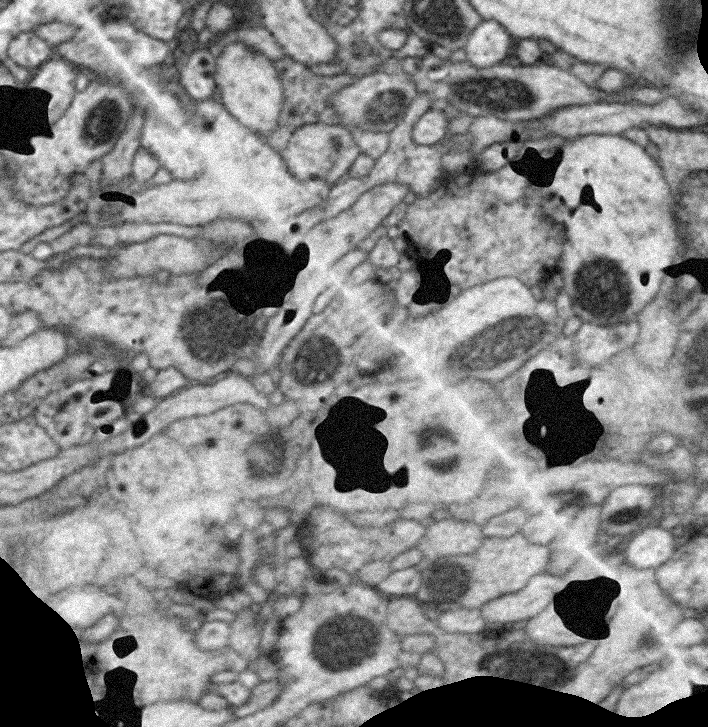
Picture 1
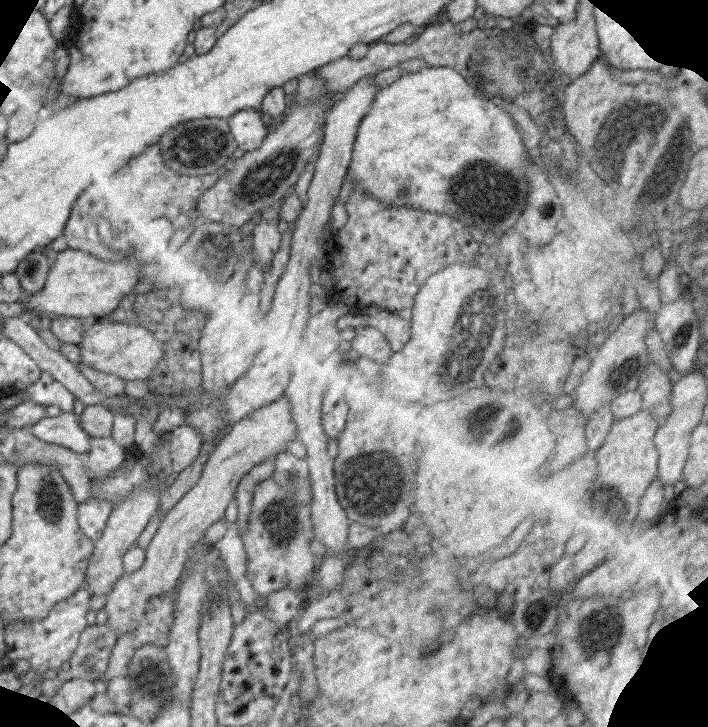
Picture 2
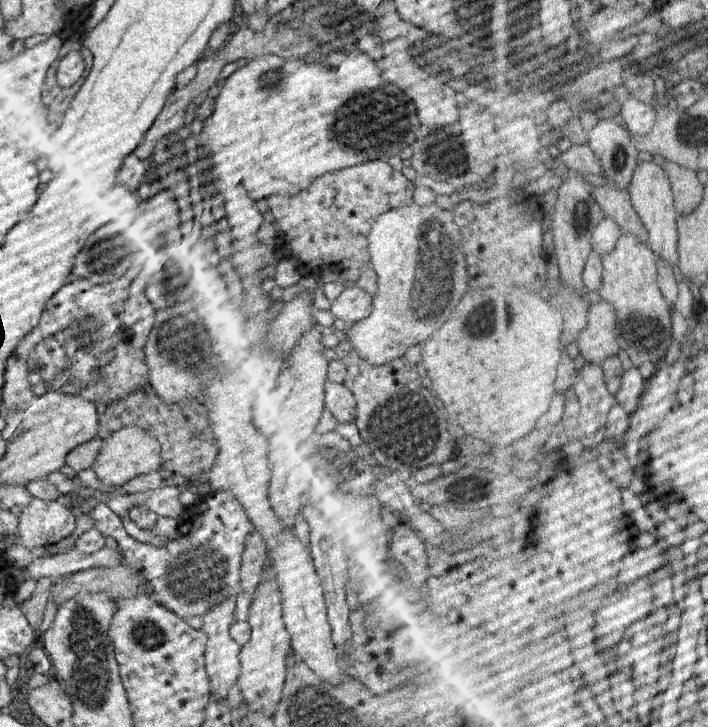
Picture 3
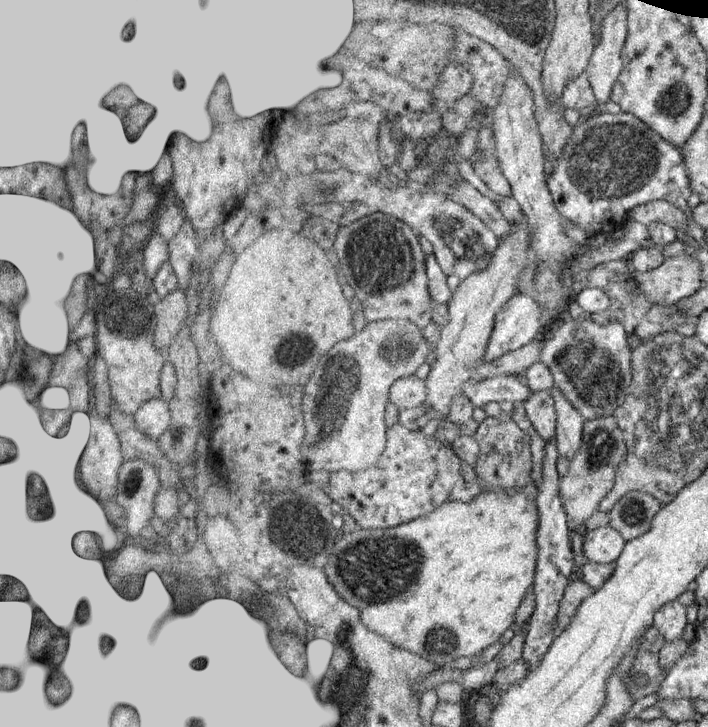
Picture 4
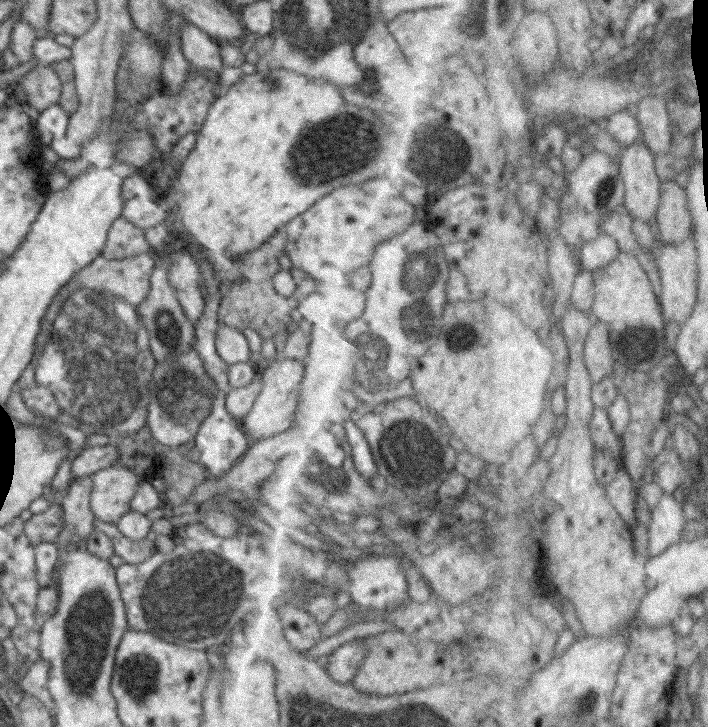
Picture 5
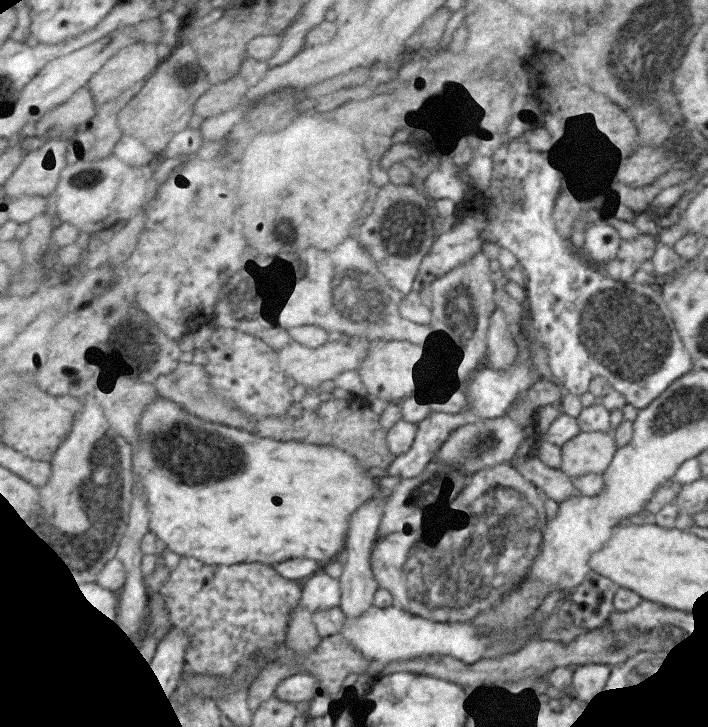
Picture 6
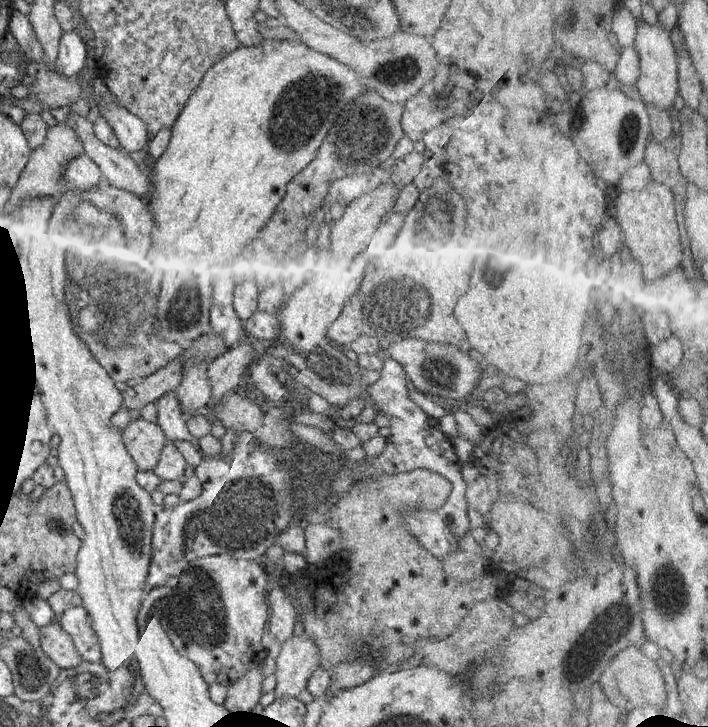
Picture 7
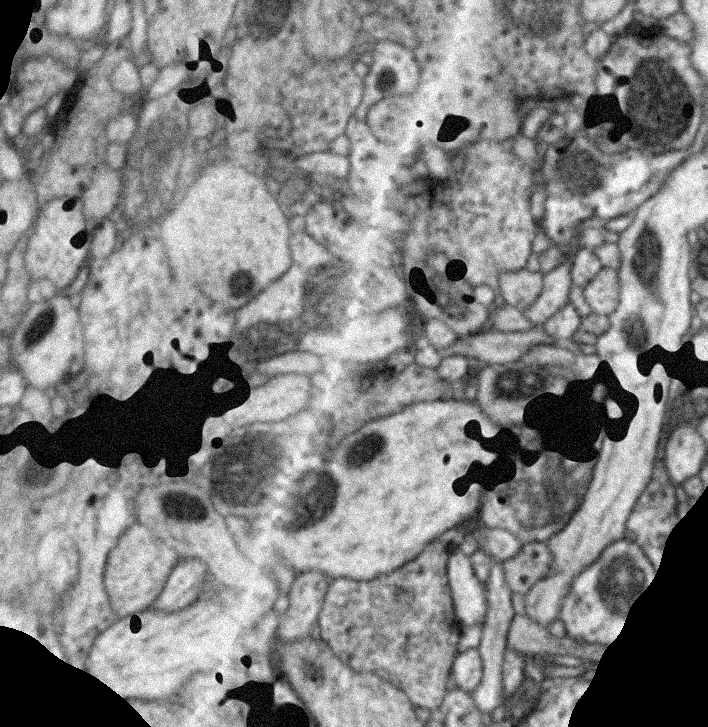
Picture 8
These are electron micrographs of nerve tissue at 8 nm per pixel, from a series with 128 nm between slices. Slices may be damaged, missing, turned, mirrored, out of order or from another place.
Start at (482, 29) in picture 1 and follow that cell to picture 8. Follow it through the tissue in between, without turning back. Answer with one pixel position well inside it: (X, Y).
(470, 605)

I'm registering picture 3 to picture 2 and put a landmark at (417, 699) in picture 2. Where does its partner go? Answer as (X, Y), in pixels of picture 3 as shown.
(547, 588)

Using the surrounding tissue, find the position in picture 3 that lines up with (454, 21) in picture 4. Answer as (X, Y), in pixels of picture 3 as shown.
(375, 692)

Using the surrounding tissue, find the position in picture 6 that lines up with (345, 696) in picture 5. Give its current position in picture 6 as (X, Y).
(639, 148)

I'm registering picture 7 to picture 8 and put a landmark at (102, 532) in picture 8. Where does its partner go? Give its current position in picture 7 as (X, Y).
(462, 17)

